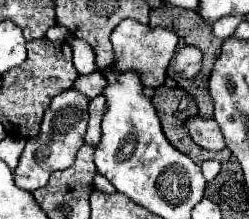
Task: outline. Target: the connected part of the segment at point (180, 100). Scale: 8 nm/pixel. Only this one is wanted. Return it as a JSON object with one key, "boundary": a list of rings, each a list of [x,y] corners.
{"boundary":[[[164,84],[154,90],[152,104],[158,110],[158,116],[162,120],[162,130],[166,134],[166,138],[170,140],[170,144],[174,148],[178,148],[180,152],[188,154],[198,166],[210,158],[218,160],[218,162],[226,162],[230,158],[228,148],[224,148],[220,152],[208,152],[208,150],[200,148],[198,144],[194,144],[192,138],[188,136],[186,122],[192,116],[198,116],[198,106],[190,94],[186,94],[180,88],[168,88]]]}

